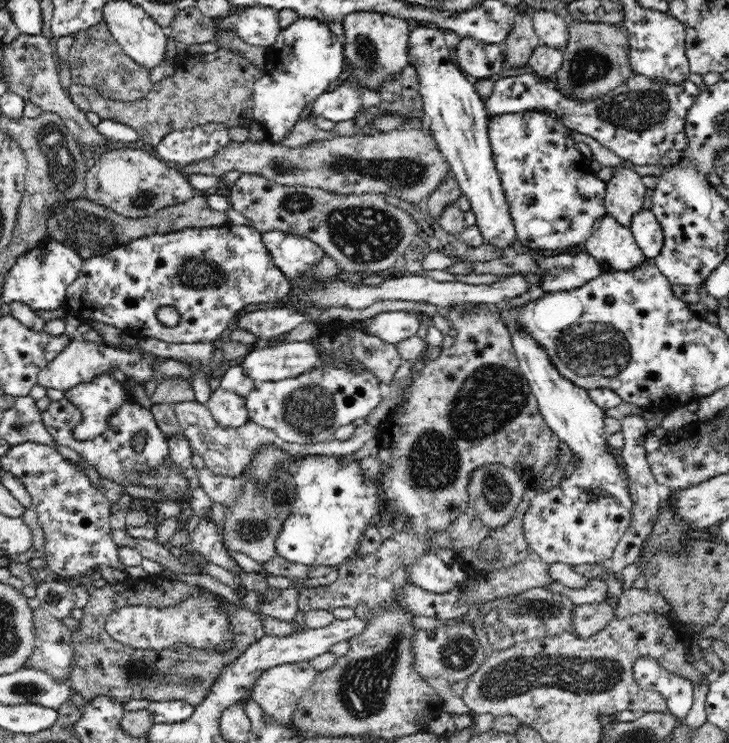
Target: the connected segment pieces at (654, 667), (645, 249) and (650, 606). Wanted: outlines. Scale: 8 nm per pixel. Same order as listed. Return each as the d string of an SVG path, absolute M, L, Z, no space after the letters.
M654 658L636 659L633 677L641 689L664 695L669 713L684 722L692 706L693 684L688 679L670 674Z
M640 209L633 217L629 229L636 244L648 259L660 254L663 242L663 228L651 209Z
M632 588L622 592L617 600L614 615L618 619L623 619L638 613L667 613L669 611L669 603L658 593Z

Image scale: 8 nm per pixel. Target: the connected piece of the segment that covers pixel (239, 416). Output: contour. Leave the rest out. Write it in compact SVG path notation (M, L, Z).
M221 386L212 391L205 405L222 427L242 428L248 421L248 407L244 397Z

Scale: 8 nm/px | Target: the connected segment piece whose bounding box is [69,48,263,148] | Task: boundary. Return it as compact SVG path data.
M222 48L216 50L214 54L184 54L182 57L175 58L171 65L170 73L164 80L154 83L151 92L145 98L132 103L106 99L98 91L74 83L69 87L69 98L85 114L92 111L100 120L110 119L121 122L122 126L132 127L140 135L143 145L149 148L155 148L168 132L174 130L196 128L214 122L225 124L229 128L248 126L253 112L253 87L254 83L262 78L262 70L240 55Z

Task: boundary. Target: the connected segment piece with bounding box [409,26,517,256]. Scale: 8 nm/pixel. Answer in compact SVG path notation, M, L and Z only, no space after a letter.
M419 26L409 35L409 61L418 74L427 127L450 164L462 194L470 201L470 210L475 214L475 224L482 231L484 242L498 247L503 256L517 236L488 138L490 116L474 88L474 81L458 69L454 56L441 29Z

